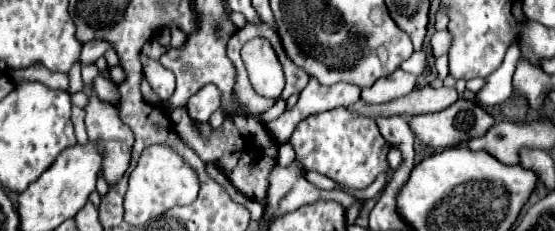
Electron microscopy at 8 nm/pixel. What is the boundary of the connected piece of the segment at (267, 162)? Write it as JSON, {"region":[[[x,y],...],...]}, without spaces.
{"region":[[[247,24],[245,28],[237,30],[237,32],[231,36],[229,44],[227,44],[227,54],[229,54],[229,58],[233,60],[233,64],[235,64],[235,68],[237,68],[235,92],[237,92],[237,96],[239,96],[239,110],[237,110],[235,114],[229,114],[229,116],[225,118],[225,122],[223,122],[223,128],[221,128],[221,130],[213,130],[213,134],[211,134],[209,140],[203,140],[203,138],[195,132],[195,128],[193,128],[193,124],[191,124],[191,118],[185,114],[185,110],[175,110],[175,112],[171,114],[171,124],[173,124],[173,128],[179,132],[179,136],[185,140],[185,144],[187,144],[191,150],[195,150],[197,156],[199,156],[203,162],[215,162],[215,164],[227,174],[227,178],[231,180],[231,184],[233,184],[241,194],[245,194],[247,198],[253,198],[253,200],[263,202],[263,200],[265,200],[265,190],[267,190],[267,174],[269,174],[269,170],[277,164],[277,150],[279,150],[279,146],[271,140],[271,136],[267,134],[265,126],[259,124],[257,114],[269,110],[269,108],[277,102],[277,98],[263,98],[263,96],[259,96],[259,94],[253,90],[253,86],[251,86],[251,80],[249,80],[249,76],[247,76],[245,64],[243,64],[243,60],[241,60],[241,48],[243,48],[245,42],[249,42],[249,40],[253,40],[253,38],[265,38],[265,40],[269,40],[271,46],[273,46],[273,50],[275,50],[275,54],[277,54],[277,58],[279,58],[279,62],[281,62],[281,66],[285,68],[285,88],[283,88],[283,92],[281,92],[281,98],[289,98],[291,94],[297,94],[297,92],[301,92],[301,90],[305,88],[305,84],[309,82],[309,76],[307,76],[307,72],[303,72],[303,68],[295,66],[295,64],[289,60],[289,56],[287,56],[285,50],[283,50],[283,44],[281,44],[279,36],[277,36],[267,24],[261,24],[261,26]]]}

